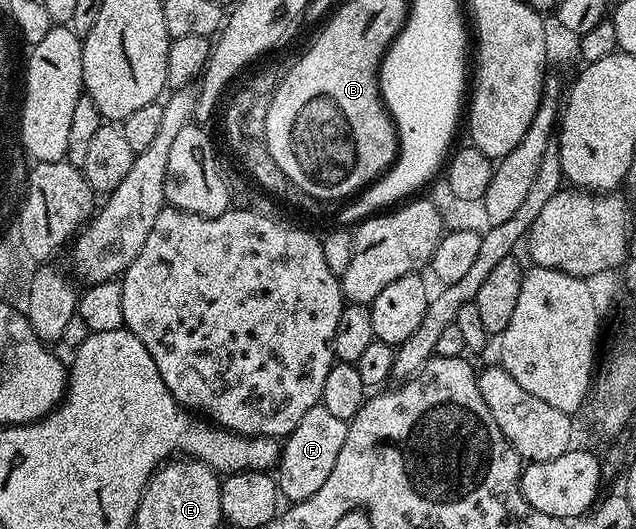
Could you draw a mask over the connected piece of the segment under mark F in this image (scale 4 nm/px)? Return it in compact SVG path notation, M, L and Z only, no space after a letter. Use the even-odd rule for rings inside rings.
M320 405L308 409L308 413L300 417L296 429L285 436L276 464L276 482L283 500L290 503L304 501L328 481L328 473L332 473L332 465L336 465L336 457L344 445L347 426L347 420L335 417Z

